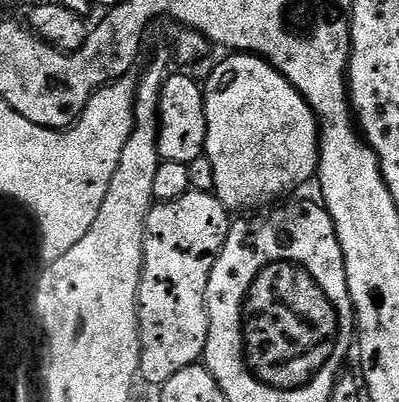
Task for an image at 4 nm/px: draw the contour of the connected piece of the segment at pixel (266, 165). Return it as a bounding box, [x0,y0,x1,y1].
[203,53,320,211]

